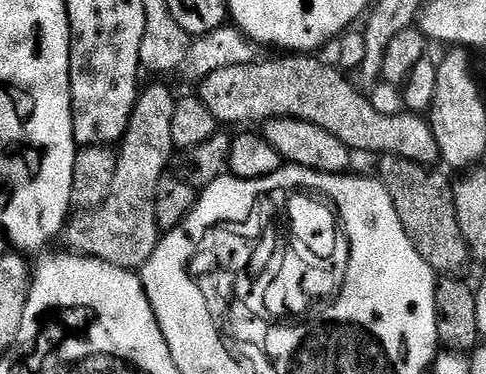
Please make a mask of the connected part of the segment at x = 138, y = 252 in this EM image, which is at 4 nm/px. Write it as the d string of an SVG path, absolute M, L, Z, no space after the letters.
M153 83L138 94L137 104L131 113L127 133L121 138L117 151L115 182L107 201L94 211L80 212L79 217L66 222L63 240L70 252L101 259L128 271L137 271L155 253L163 233L155 221L155 197L159 181L166 178L171 167L175 148L171 141L171 120L175 118L178 96L169 87Z

